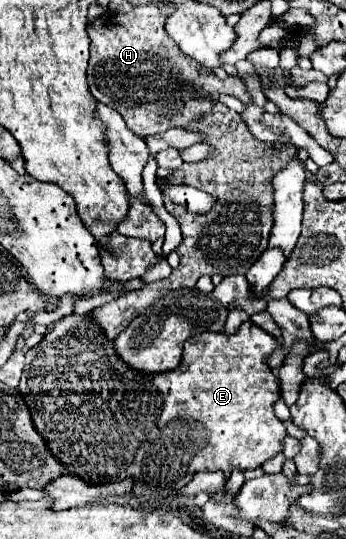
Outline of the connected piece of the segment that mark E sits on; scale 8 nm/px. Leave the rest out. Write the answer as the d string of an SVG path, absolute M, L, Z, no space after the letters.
M71 313L71 315L65 315L63 319L59 319L57 323L53 323L49 333L43 337L43 341L25 353L23 377L21 377L21 383L17 389L23 395L29 411L31 411L31 421L39 429L39 435L47 441L47 447L51 449L51 453L55 457L59 457L59 463L65 467L63 473L83 477L85 481L91 481L95 485L99 481L123 481L123 479L131 477L133 479L133 497L137 497L143 507L151 507L167 497L177 495L193 479L193 475L199 471L223 471L225 477L229 477L233 469L239 469L239 471L257 469L281 451L281 441L287 433L285 433L285 425L273 413L273 405L281 397L281 389L279 389L277 373L273 373L273 369L267 363L269 355L277 347L279 347L279 341L275 337L271 337L267 331L259 329L251 321L245 321L235 335L205 331L205 333L197 333L195 337L187 339L181 365L177 369L173 369L171 373L155 373L155 375L153 373L139 373L137 369L131 369L129 365L125 365L121 361L121 357L115 353L113 341L103 337L103 329L99 329L99 325L91 317L91 313L83 313L83 315Z

